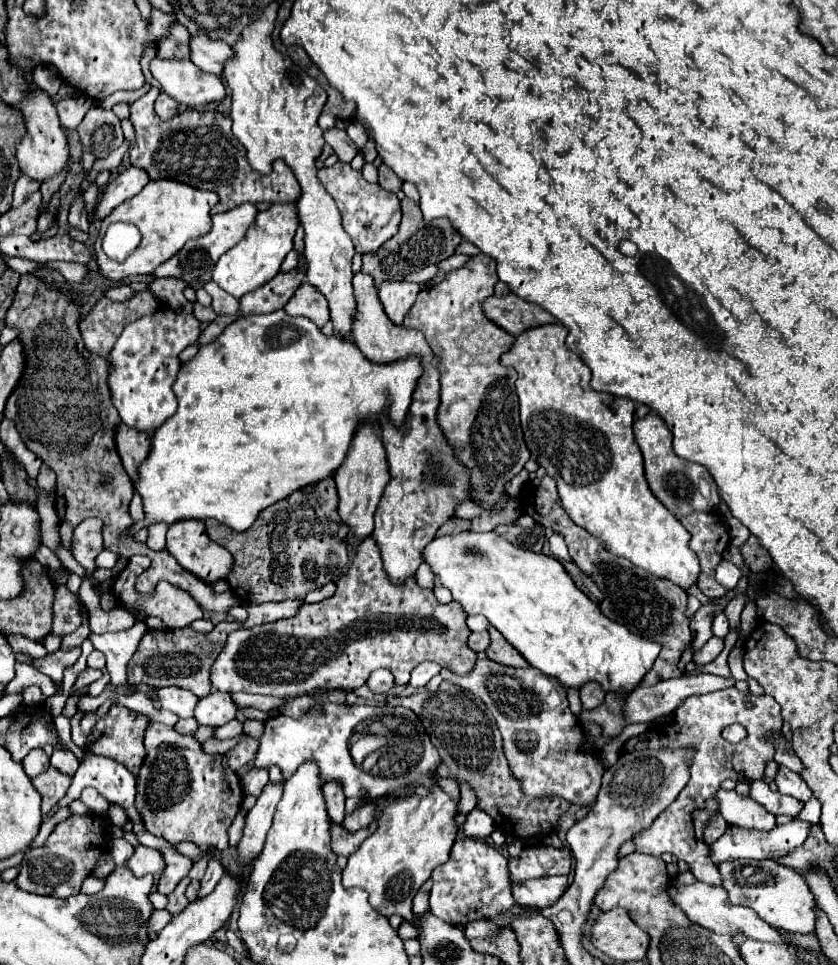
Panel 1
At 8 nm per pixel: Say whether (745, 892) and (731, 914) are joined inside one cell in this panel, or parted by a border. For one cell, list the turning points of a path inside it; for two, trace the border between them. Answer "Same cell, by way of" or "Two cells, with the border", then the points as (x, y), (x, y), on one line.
Two cells, with the border (722, 886), (727, 890), (728, 898), (733, 905), (744, 905), (752, 909), (764, 922), (782, 932)

